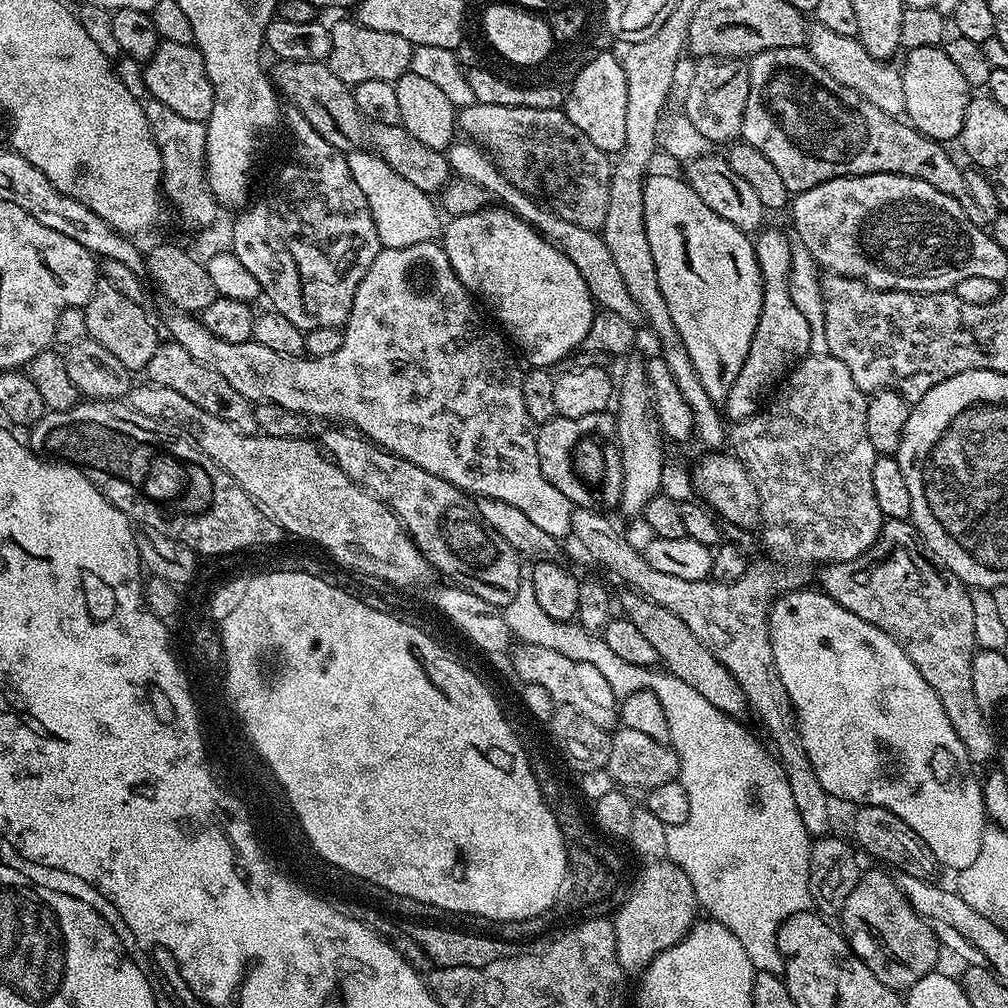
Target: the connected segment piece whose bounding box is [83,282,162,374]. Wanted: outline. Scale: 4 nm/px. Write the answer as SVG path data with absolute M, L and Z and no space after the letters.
M106 282L97 283L92 297L84 305L86 314L86 330L88 336L94 342L106 346L122 366L126 366L129 372L136 374L138 370L147 369L150 358L154 358L154 350L162 342L162 336L156 333L150 317L144 313L143 303L126 298L122 290L114 290Z

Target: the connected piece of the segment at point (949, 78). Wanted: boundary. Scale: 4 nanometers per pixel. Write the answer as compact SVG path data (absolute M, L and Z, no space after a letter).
M918 46L907 49L908 56L902 63L902 90L906 93L906 106L904 107L907 119L912 127L917 128L924 136L929 136L931 140L941 142L955 141L962 130L962 122L966 118L966 106L970 99L970 89L966 78L962 78L962 73L954 67L954 62L950 62L950 54L944 52L940 46Z

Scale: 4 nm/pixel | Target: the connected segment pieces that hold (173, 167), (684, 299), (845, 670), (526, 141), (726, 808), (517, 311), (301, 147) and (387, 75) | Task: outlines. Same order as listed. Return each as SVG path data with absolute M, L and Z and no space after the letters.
M149 99L144 104L144 113L152 127L154 142L162 158L162 181L166 200L173 204L184 215L188 224L196 228L208 228L216 220L218 205L208 185L208 171L204 169L206 162L206 127L198 122L190 122L190 118L182 118L182 114L174 114L170 106L162 106L162 102Z
M664 172L645 179L644 221L646 238L650 238L650 254L654 254L654 266L658 270L658 286L662 286L662 298L666 298L670 318L674 318L674 326L678 326L686 354L690 354L690 362L694 362L694 370L698 370L698 378L702 378L706 394L710 394L712 400L723 402L738 378L738 370L742 370L742 362L746 362L746 354L762 314L764 280L760 277L756 244L748 241L751 240L749 233L738 230L738 226L710 210L710 206L694 194L687 179L680 177L679 180Z
M789 590L776 597L776 601L768 612L768 633L776 669L782 678L782 686L786 686L786 694L790 694L792 704L796 708L796 720L800 723L802 742L806 746L810 766L814 766L814 770L818 774L818 782L822 782L829 797L836 799L837 796L840 800L853 800L853 805L856 806L866 804L882 806L894 814L898 814L898 818L902 818L902 822L906 822L906 826L910 826L916 831L916 837L931 850L937 865L944 867L945 864L946 867L953 868L953 870L970 866L970 862L974 862L974 858L978 858L978 850L982 850L982 838L986 827L984 793L981 781L978 776L976 780L975 774L972 773L974 765L972 759L966 754L966 746L962 746L962 738L958 738L958 734L954 734L954 726L950 726L950 718L946 718L946 710L942 710L942 702L938 702L938 694L932 689L930 682L926 682L926 678L922 678L922 674L918 674L918 666L914 666L914 662L910 662L910 658L906 658L902 646L898 646L898 642L894 642L894 638L890 638L885 632L878 630L878 626L870 626L870 622L862 622L862 618L858 618L858 614L843 611L837 604L832 603L831 598L824 595L823 591L808 591Z
M474 103L459 109L458 128L484 145L501 174L525 195L539 198L567 222L603 229L606 206L610 206L613 157L598 150L563 110Z
M667 670L657 671L655 675L660 680L660 690L656 697L658 702L662 702L662 710L670 722L670 730L672 731L671 747L676 749L680 759L678 779L690 798L690 818L686 818L686 822L682 822L678 826L668 828L668 833L666 834L667 859L677 864L686 874L686 878L690 878L692 889L696 895L697 905L703 911L705 908L708 911L705 913L711 919L722 922L722 926L726 926L726 930L730 930L730 934L734 934L734 938L738 938L738 942L742 942L742 950L746 950L746 956L750 958L753 969L756 972L783 973L784 958L776 945L776 935L782 921L789 920L791 916L799 912L809 911L808 871L810 870L810 850L812 849L812 840L809 837L806 826L802 826L802 817L798 814L798 806L794 806L794 794L790 794L788 783L784 777L784 769L780 767L777 757L767 747L764 749L740 725L741 721L739 719L730 719L724 712L720 712L714 706L710 706L710 702L706 702L706 698L702 698L702 694L698 694L698 690L694 690L694 686L686 686L686 682L682 682L682 678L672 675Z
M485 206L480 208L477 212L471 212L465 216L453 216L443 225L442 228L442 243L446 250L446 258L450 258L450 266L454 266L454 274L458 274L458 278L462 282L462 286L466 286L469 292L475 294L477 297L485 296L490 303L496 307L496 316L500 319L499 327L510 337L512 335L511 343L524 351L524 356L529 361L529 365L551 369L552 364L556 364L559 360L564 360L577 347L578 349L583 345L584 339L587 336L587 331L591 328L591 322L594 315L594 301L590 290L587 289L586 282L583 281L582 274L578 272L570 258L560 251L551 240L545 239L535 228L527 224L522 217L518 217L515 213L508 210L504 206Z
M296 107L287 109L286 124L287 120L288 132L292 135L292 164L281 170L276 188L257 200L255 197L246 210L237 215L241 216L232 224L230 250L238 262L258 278L263 299L268 299L275 312L303 333L318 326L340 328L347 324L354 294L362 278L366 278L366 270L370 270L374 258L378 258L382 245L366 194L362 194L358 182L354 182L354 174L350 174L347 155L322 138Z
M354 18L340 20L330 28L330 54L327 66L349 86L358 82L390 80L395 82L399 76L410 69L410 58L414 45L399 34L389 34L387 30L370 30Z

